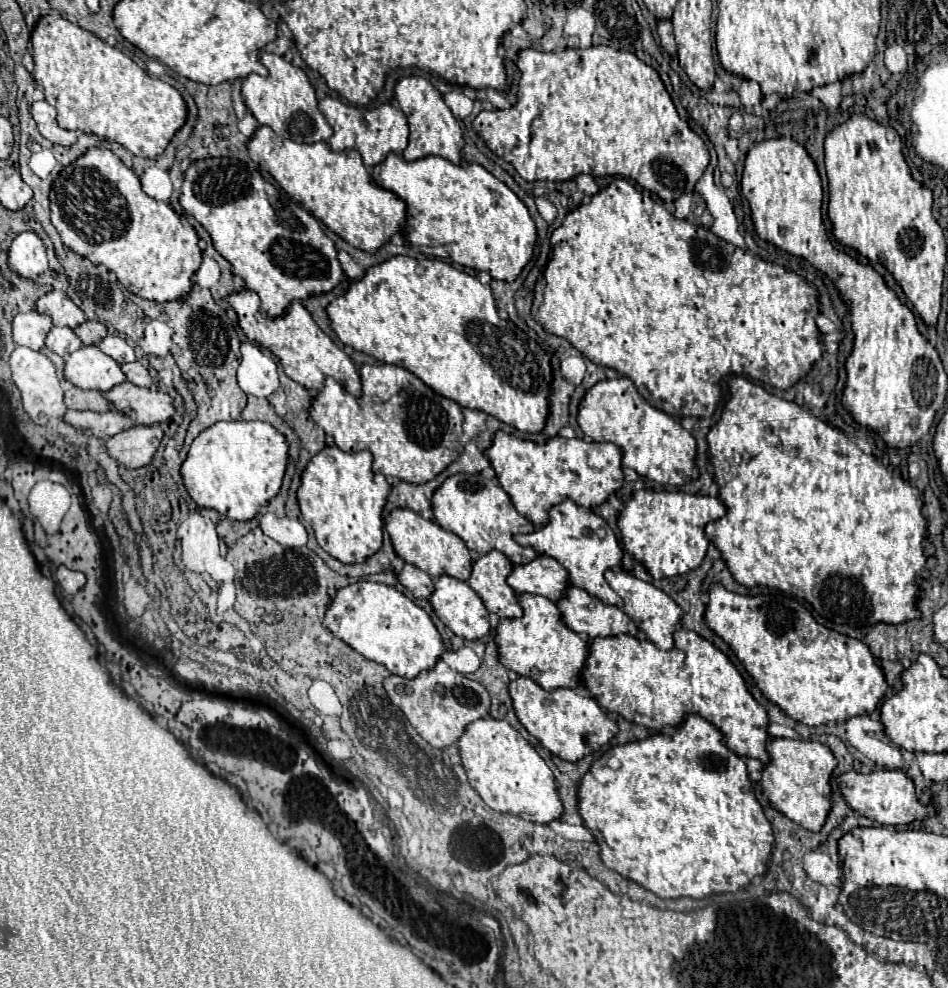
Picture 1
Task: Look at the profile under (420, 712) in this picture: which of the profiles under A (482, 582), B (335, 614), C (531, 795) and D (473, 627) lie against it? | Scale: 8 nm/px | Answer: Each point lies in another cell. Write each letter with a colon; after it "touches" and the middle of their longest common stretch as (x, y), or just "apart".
A: apart
B: touches (417, 674)
C: touches (468, 725)
D: apart

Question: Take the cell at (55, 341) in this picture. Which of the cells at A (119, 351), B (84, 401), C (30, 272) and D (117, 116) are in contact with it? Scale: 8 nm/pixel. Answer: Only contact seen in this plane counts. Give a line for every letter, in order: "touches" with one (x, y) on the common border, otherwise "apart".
A: apart
B: apart
C: apart
D: apart

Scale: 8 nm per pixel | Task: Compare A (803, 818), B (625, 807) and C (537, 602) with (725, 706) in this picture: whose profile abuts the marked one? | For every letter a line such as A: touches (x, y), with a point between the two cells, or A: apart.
A: touches (766, 751)
B: touches (711, 725)
C: touches (583, 663)

